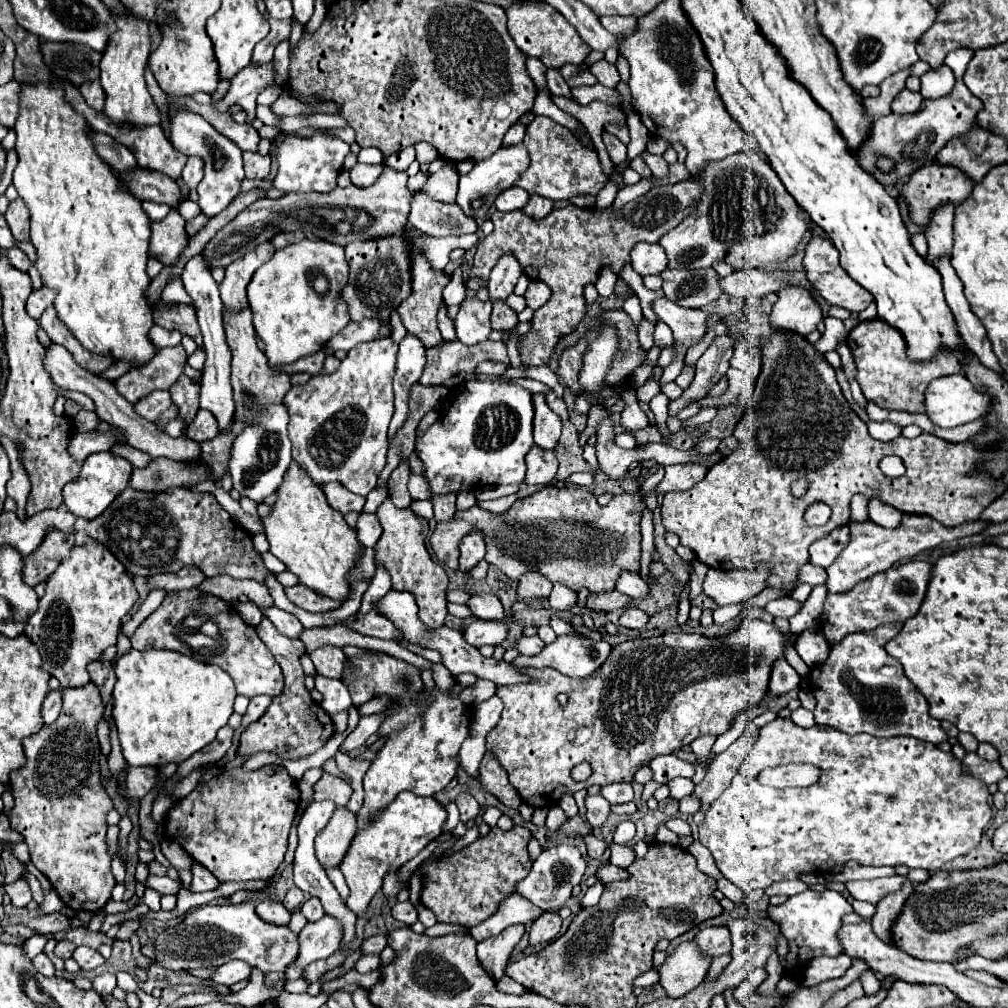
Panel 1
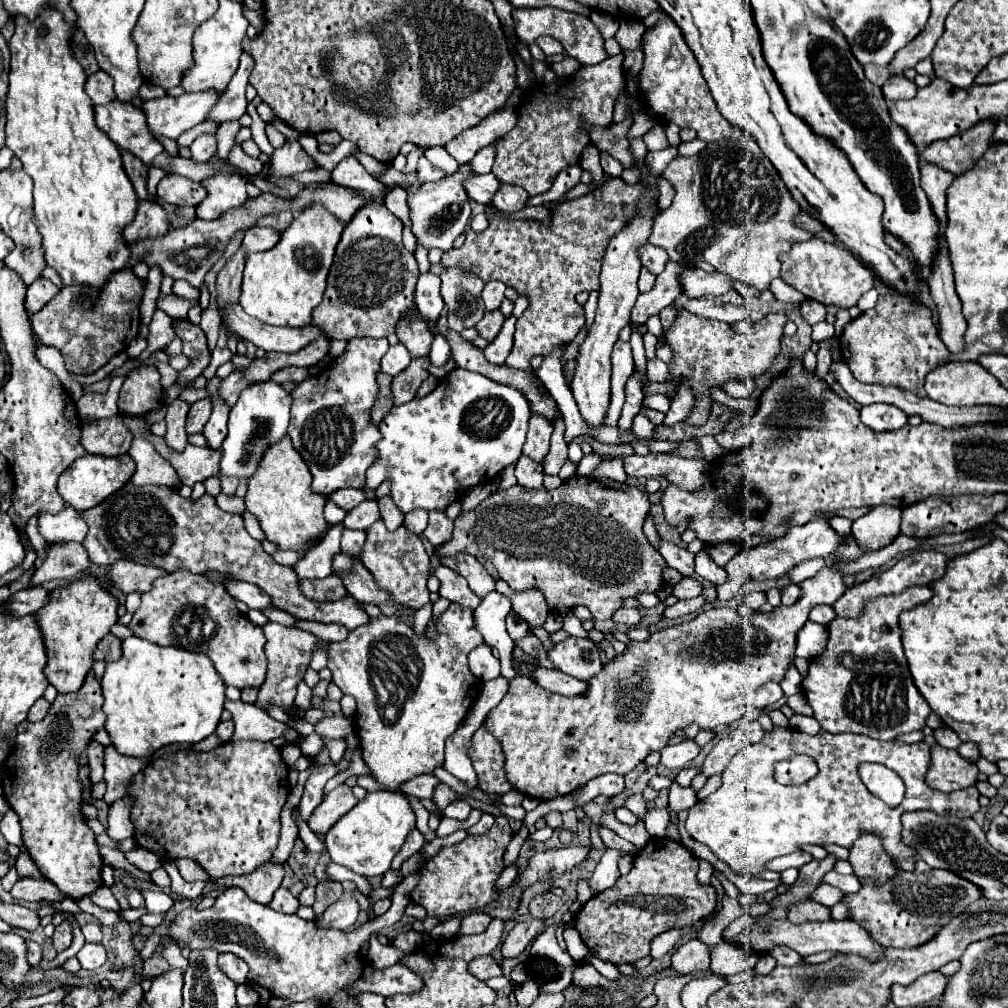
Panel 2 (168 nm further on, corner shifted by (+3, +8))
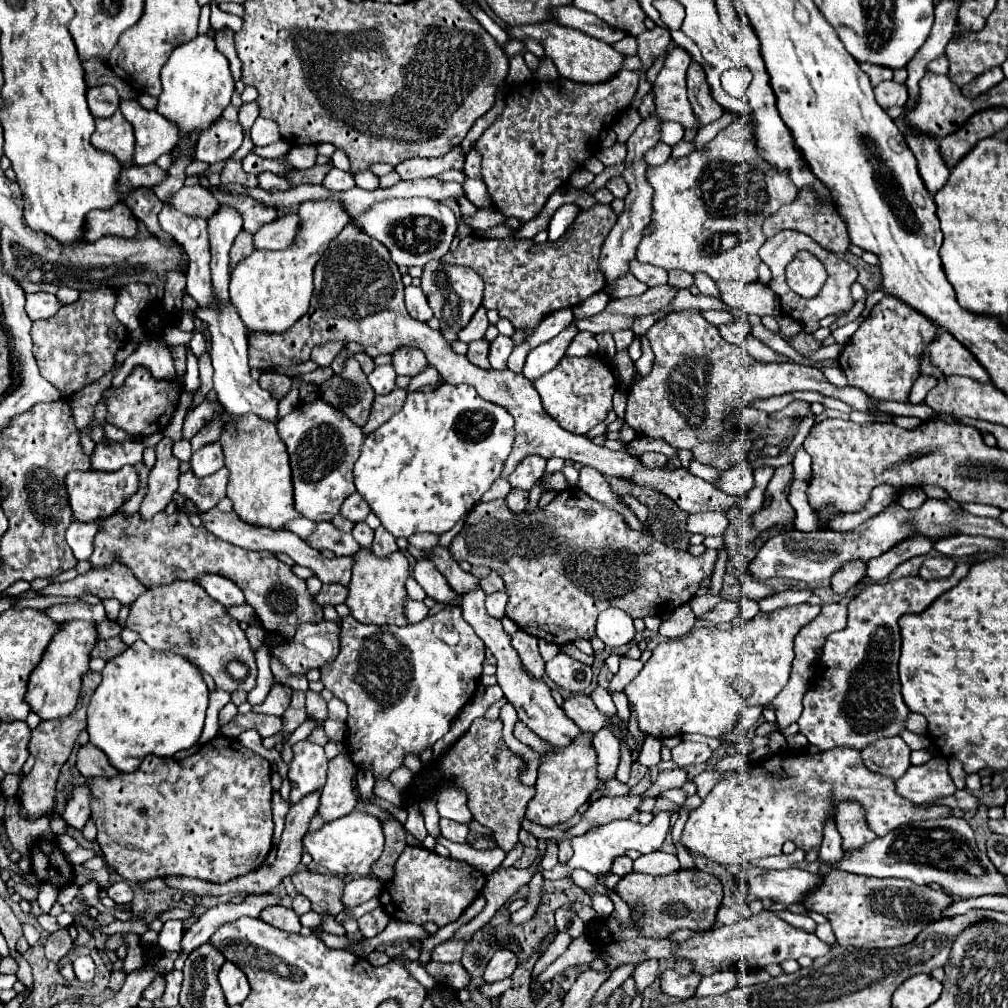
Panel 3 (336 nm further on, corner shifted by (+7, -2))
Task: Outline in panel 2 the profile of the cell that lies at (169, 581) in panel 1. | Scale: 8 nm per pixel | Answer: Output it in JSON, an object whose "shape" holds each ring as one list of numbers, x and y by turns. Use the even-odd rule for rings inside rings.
{"shape":[[119,560,111,566,111,580,117,588,121,588,125,594,129,592,147,592,151,590,155,578,161,578,163,574,169,574,165,570,159,570,157,566,143,566,135,564,131,560]]}

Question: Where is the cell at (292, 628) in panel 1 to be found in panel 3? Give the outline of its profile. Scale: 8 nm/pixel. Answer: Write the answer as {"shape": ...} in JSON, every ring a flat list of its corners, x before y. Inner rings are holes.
{"shape":[[203,574,199,576,199,580,195,580,199,586,203,586,203,590,217,600,223,606,239,606,245,604,245,596,243,592,225,576,215,576,215,574]]}

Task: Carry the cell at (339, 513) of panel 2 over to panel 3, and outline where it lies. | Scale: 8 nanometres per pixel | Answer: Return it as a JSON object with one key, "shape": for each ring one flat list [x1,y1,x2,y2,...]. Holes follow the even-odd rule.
{"shape":[[297,518,297,520,291,520,291,524,287,524,285,530,293,532,293,534,297,534,301,538,307,538,313,532,313,528,315,528,315,522,305,520,305,518]]}

